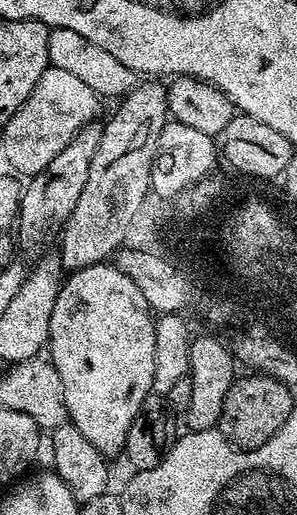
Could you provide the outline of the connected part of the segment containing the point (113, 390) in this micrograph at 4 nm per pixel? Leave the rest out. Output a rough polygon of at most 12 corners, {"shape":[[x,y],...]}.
{"shape":[[107,261],[69,273],[47,353],[67,421],[119,455],[155,326]]}

